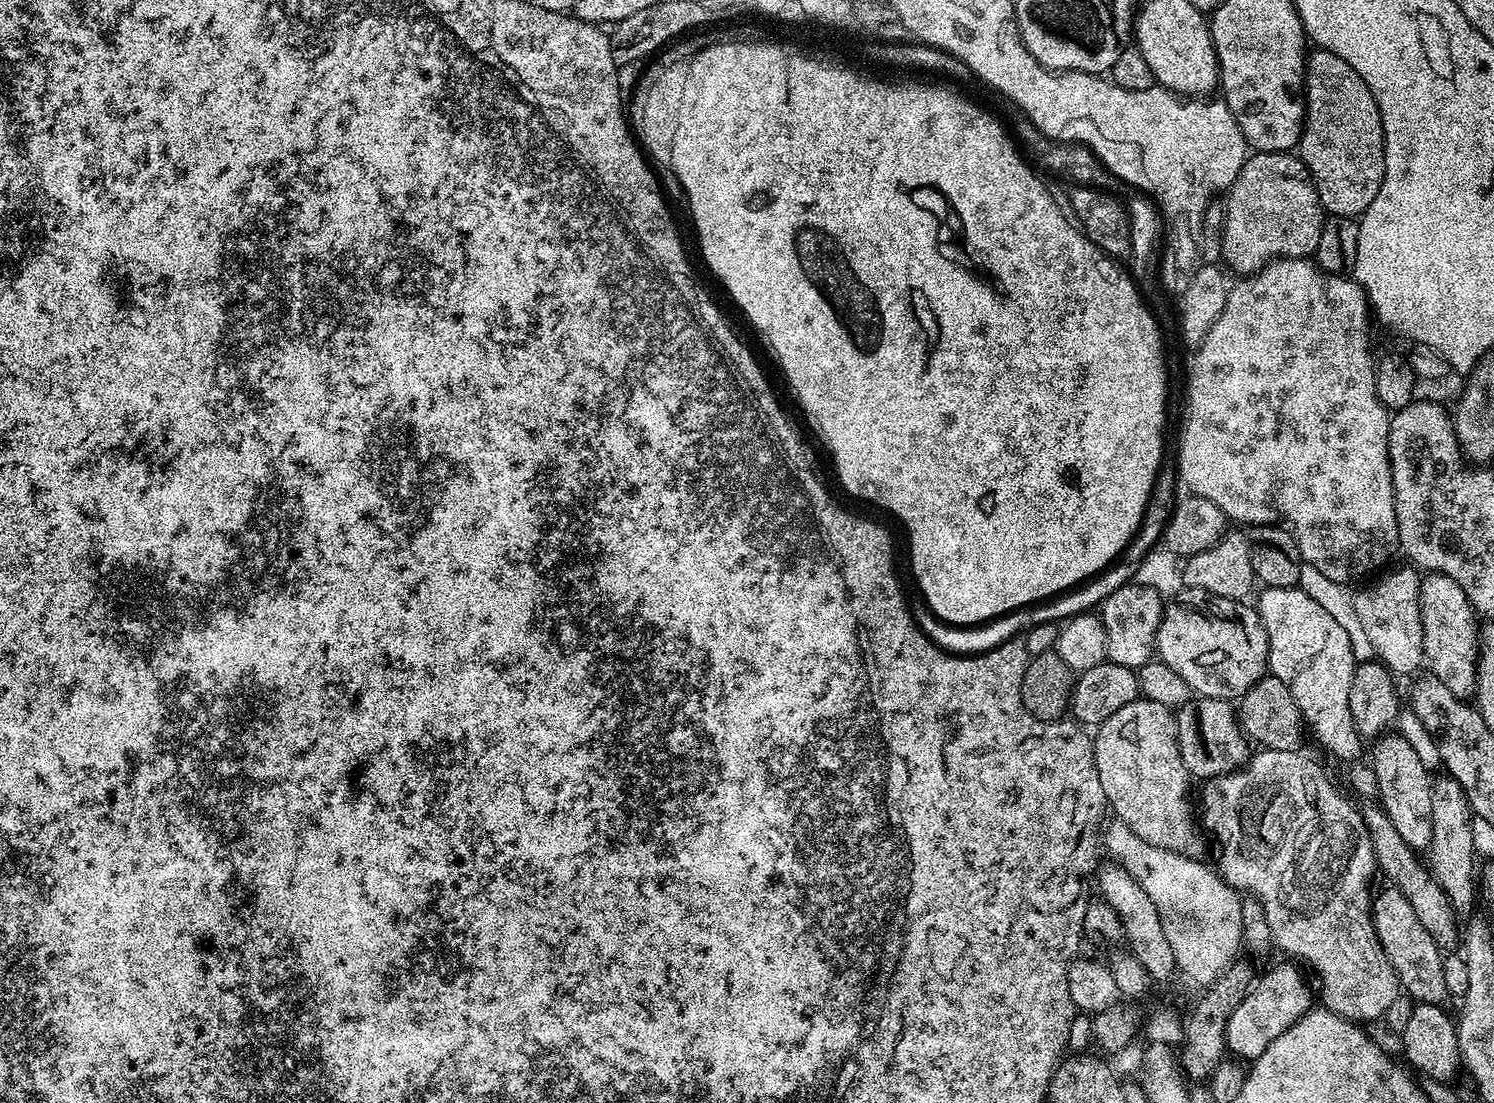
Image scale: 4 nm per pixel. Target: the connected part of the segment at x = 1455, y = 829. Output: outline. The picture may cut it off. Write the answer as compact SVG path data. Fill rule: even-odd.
M1440 774L1436 777L1431 781L1430 822L1432 823L1432 837L1426 849L1426 855L1428 855L1426 867L1448 895L1453 909L1457 913L1463 914L1468 908L1468 903L1474 900L1474 895L1478 890L1477 881L1474 879L1474 864L1472 868L1472 856L1474 857L1476 852L1472 837L1474 813L1457 780L1452 779L1447 774Z

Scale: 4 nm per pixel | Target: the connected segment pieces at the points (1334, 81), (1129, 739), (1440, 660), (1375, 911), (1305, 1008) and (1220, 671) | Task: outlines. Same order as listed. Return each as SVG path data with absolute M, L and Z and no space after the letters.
M1323 50L1307 53L1304 66L1304 128L1300 132L1298 155L1312 178L1325 213L1359 218L1374 202L1384 177L1384 127L1374 94L1366 82L1338 54Z
M1143 698L1129 702L1127 706L1122 706L1122 710L1110 714L1106 722L1098 725L1094 732L1092 749L1094 762L1098 766L1098 782L1102 782L1102 794L1106 794L1108 808L1115 819L1126 822L1135 834L1154 847L1180 852L1183 856L1193 858L1201 855L1202 832L1194 819L1193 801L1192 804L1188 801L1190 777L1176 745L1176 717L1173 709Z
M1441 572L1427 573L1420 581L1420 610L1421 610L1421 626L1422 626L1422 642L1424 643L1424 660L1426 668L1431 675L1438 678L1438 682L1442 682L1442 686L1446 686L1446 690L1450 690L1450 694L1454 694L1459 698L1468 698L1475 693L1476 690L1476 661L1478 655L1478 613L1475 608L1469 604L1466 594L1462 590L1462 586L1458 586L1458 582L1454 582L1454 578L1446 578L1446 574Z
M1387 886L1380 893L1375 893L1370 904L1372 913L1372 925L1376 931L1378 942L1390 958L1390 966L1394 966L1394 974L1400 979L1400 987L1416 1004L1443 1005L1449 999L1446 990L1446 978L1442 974L1444 956L1442 949L1436 945L1426 934L1426 928L1422 922L1418 922L1418 916L1414 914L1414 908L1410 902L1395 888Z
M1284 962L1288 964L1276 964L1264 977L1257 979L1252 987L1242 998L1242 1002L1238 1002L1238 1006L1234 1006L1234 1014L1230 1014L1230 1018L1226 1022L1226 1038L1224 1039L1227 1051L1232 1052L1233 1057L1239 1058L1244 1062L1257 1060L1266 1050L1266 1046L1270 1046L1270 1042L1274 1042L1274 1038L1278 1038L1278 1034L1286 1034L1286 1030L1290 1030L1290 1026L1294 1026L1294 1022L1298 1022L1313 1007L1314 992L1304 985L1304 976L1295 968L1297 965L1292 962Z
M1183 587L1165 603L1164 613L1156 635L1155 655L1163 664L1170 666L1180 677L1186 678L1186 686L1192 688L1197 697L1209 696L1229 702L1240 697L1268 672L1268 639L1260 613L1251 603L1222 598L1206 590Z

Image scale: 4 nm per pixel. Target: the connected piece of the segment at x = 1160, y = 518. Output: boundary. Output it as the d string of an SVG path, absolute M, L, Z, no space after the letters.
M1168 446L1160 455L1156 481L1152 484L1152 493L1148 499L1148 504L1144 507L1144 521L1140 524L1136 535L1132 537L1132 541L1128 543L1128 547L1124 549L1115 563L1105 568L1095 578L1079 585L1075 590L1049 599L1047 602L1040 602L1035 606L1009 612L1006 616L997 616L994 620L975 626L940 626L940 629L934 632L936 643L953 654L983 654L1000 644L1007 644L1009 640L1019 637L1033 624L1064 622L1073 616L1087 613L1089 610L1103 604L1107 596L1114 594L1114 590L1118 590L1123 584L1129 583L1135 577L1136 571L1139 570L1139 564L1146 558L1149 550L1156 544L1161 543L1164 526L1168 523L1168 519L1172 517L1172 510L1175 508L1178 499L1178 493L1176 493L1176 484L1178 488L1176 453L1177 449L1175 447Z

